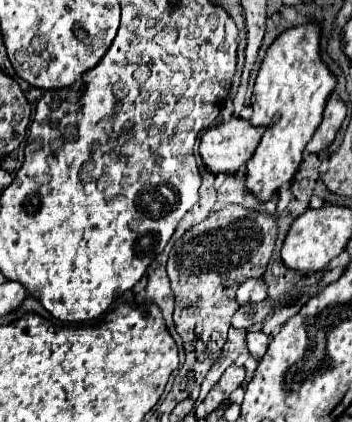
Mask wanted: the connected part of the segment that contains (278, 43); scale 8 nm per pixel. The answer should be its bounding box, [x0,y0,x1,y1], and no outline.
[246,20,336,200]

